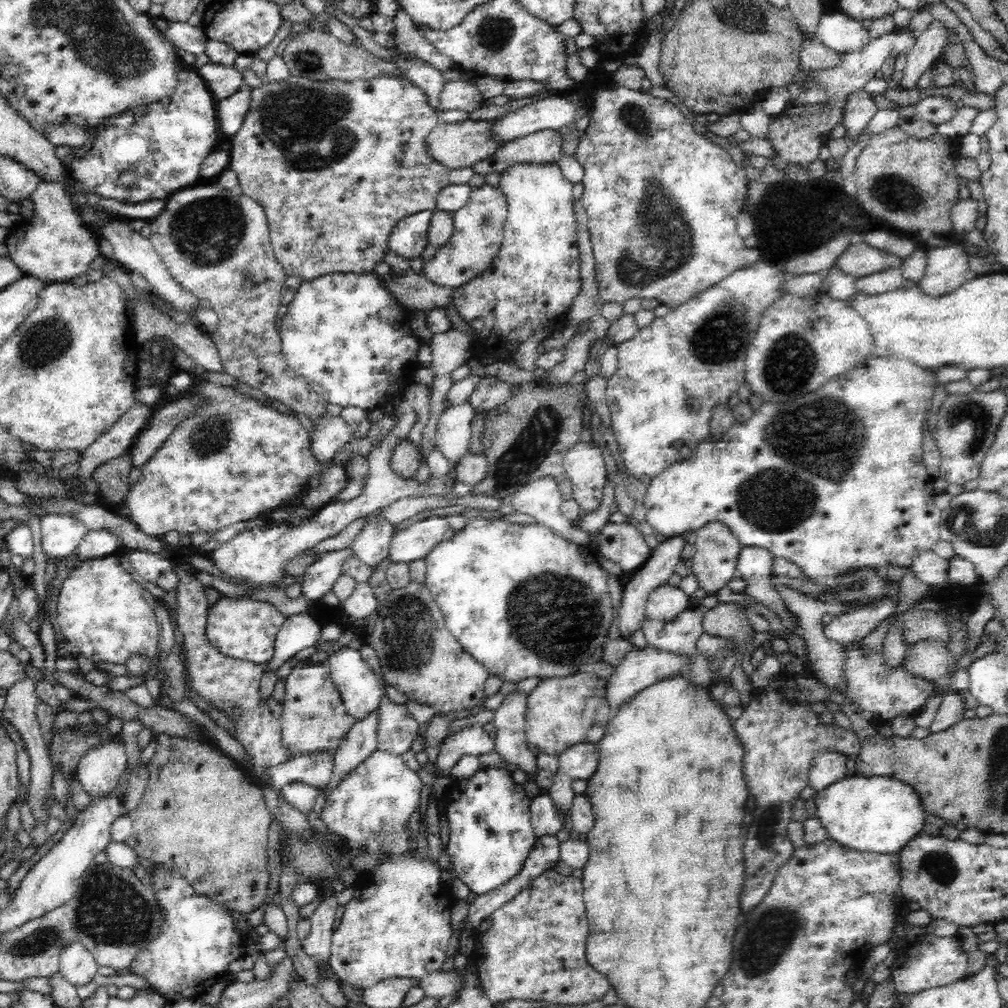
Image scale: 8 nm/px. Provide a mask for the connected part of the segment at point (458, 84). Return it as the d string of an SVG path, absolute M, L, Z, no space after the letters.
M471 77L446 82L440 94L440 106L445 110L465 110L470 113L484 106L485 98Z

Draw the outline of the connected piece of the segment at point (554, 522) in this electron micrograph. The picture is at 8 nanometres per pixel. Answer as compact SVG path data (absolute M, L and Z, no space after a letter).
M552 477L527 482L509 497L516 511L534 517L538 524L547 526L554 534L570 539L570 542L590 545L590 533L582 531L577 523L568 520L560 511L565 498Z

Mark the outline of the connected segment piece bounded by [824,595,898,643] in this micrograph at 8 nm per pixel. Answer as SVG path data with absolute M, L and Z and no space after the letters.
M892 595L883 597L868 606L834 616L832 621L824 626L826 637L834 642L850 643L868 636L882 620L896 612L897 598L893 598Z

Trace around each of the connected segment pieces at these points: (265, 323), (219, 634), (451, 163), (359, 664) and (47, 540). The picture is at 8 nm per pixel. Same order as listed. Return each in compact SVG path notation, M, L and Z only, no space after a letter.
M194 184L167 197L164 210L148 223L151 228L149 239L173 279L184 290L197 296L200 302L209 302L219 317L217 330L211 339L218 350L225 373L238 378L240 383L260 390L268 399L282 402L291 410L306 414L311 419L327 414L327 403L311 388L308 381L296 378L289 371L282 355L277 312L289 276L276 260L264 207L238 189L228 190L217 184Z
M222 595L212 612L207 614L205 637L230 658L246 659L263 665L274 654L276 634L284 622L285 615L268 602L256 602L246 597Z
M465 119L456 123L439 123L426 137L426 152L435 161L447 169L471 167L472 164L492 156L500 146L498 141L491 140L492 124L490 120Z
M345 645L338 651L331 653L325 663L329 666L331 679L339 690L342 706L346 709L346 714L350 720L361 721L368 717L373 710L379 708L384 697L382 686L370 665L360 655L359 650Z
M47 514L41 517L41 544L50 559L70 556L89 530L71 516Z

